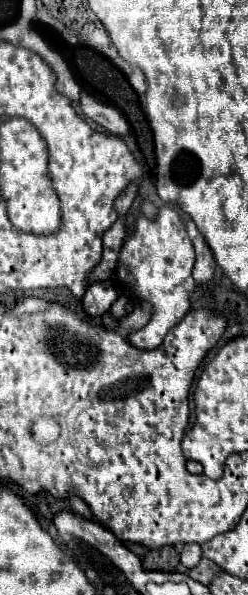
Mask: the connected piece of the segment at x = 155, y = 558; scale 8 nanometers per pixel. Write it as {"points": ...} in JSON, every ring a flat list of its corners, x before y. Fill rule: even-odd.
{"points":[[163,547,163,549,155,549,149,551,143,557,143,567,145,569,159,569,159,571,173,571,179,563,179,553,175,547]]}

